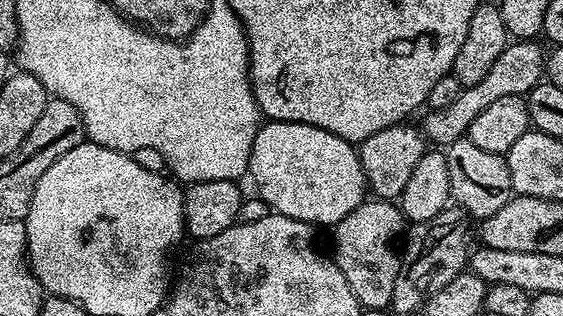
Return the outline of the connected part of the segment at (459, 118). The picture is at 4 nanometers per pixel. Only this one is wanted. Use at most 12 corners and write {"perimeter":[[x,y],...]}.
{"perimeter":[[536,41],[509,42],[478,85],[425,110],[425,140],[467,136],[501,97],[527,96],[546,75]]}

